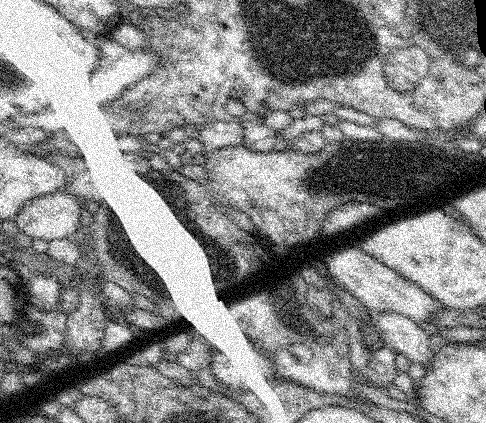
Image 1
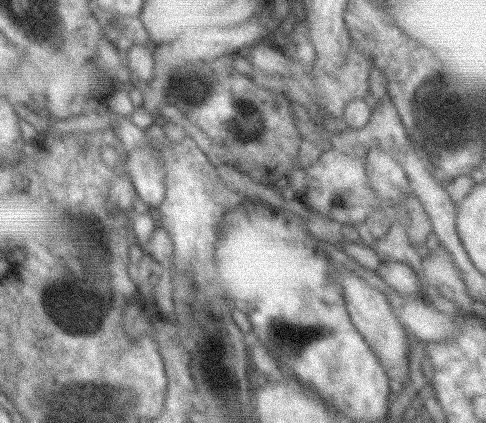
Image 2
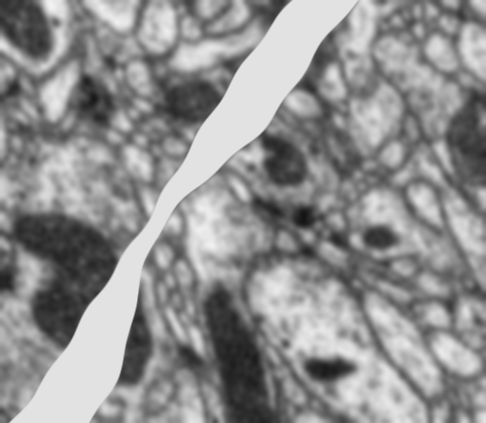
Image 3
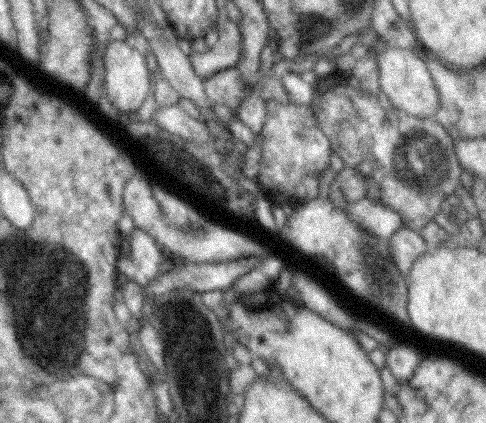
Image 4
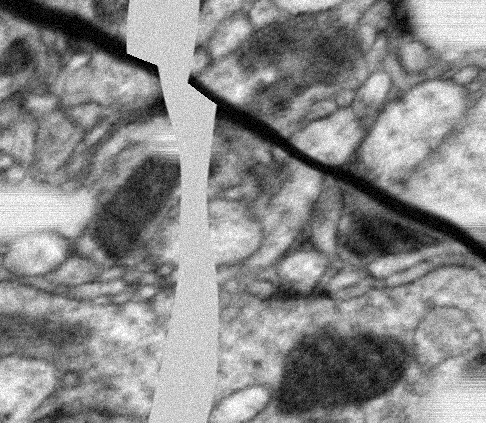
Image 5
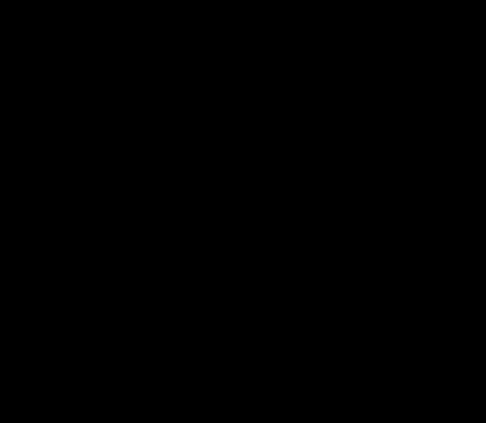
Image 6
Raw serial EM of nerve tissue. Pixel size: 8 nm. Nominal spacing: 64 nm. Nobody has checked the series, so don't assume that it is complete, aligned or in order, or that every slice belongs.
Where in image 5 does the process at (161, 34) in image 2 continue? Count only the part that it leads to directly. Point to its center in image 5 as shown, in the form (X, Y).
(34, 256)

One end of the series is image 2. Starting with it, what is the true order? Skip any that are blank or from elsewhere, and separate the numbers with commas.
2, 3, 1, 4, 5

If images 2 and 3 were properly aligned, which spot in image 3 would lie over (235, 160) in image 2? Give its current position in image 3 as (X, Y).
(267, 200)

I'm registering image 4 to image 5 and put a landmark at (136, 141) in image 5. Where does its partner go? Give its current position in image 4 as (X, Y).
(225, 161)

